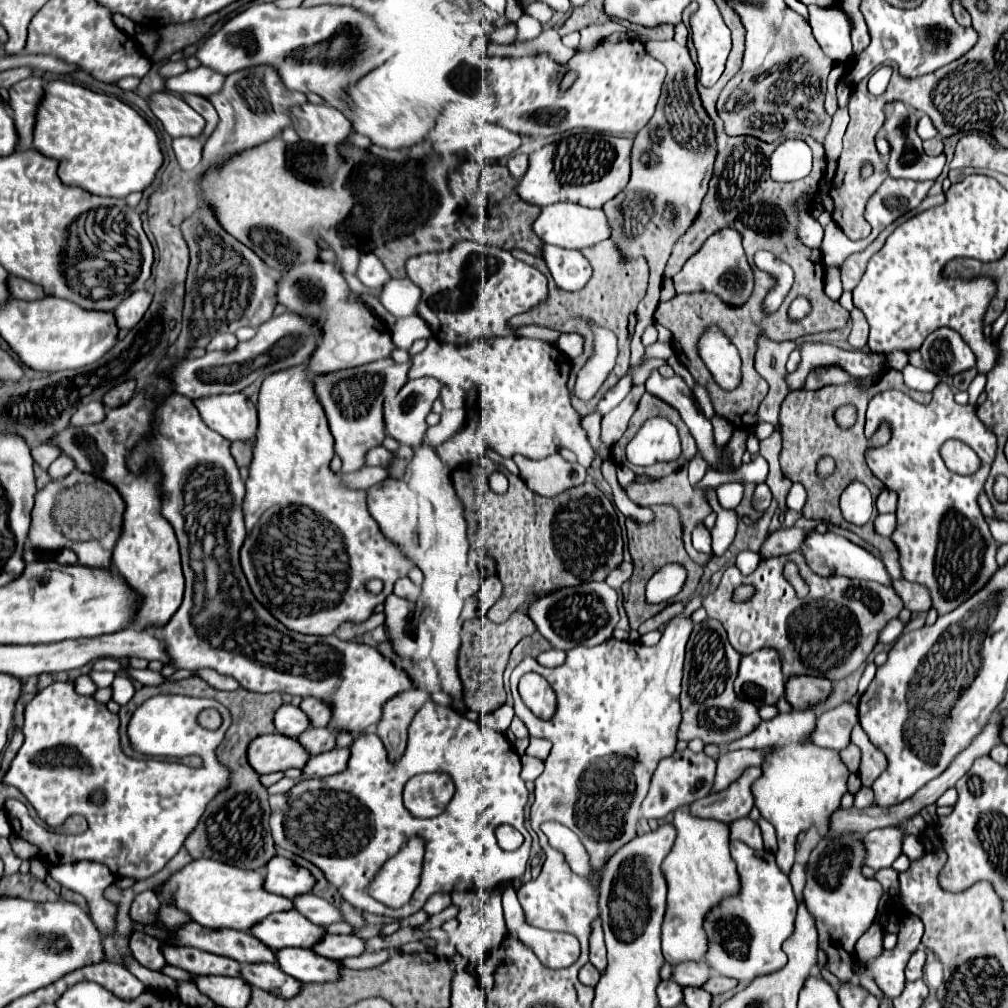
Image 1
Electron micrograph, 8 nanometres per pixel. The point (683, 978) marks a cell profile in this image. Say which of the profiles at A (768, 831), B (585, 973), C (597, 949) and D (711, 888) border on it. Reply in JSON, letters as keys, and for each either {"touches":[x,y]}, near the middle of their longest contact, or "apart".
{"A":"apart","B":"apart","C":"apart","D":{"touches":[687,960]}}

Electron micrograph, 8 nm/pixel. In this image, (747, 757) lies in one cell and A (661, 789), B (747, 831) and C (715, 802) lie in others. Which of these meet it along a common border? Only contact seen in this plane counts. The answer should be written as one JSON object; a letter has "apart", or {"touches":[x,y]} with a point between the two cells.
{"A":{"touches":[714,776]},"B":"apart","C":{"touches":[735,779]}}

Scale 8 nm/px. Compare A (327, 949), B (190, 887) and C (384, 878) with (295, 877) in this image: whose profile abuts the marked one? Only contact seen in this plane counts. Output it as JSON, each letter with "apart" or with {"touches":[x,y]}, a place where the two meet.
{"A":"apart","B":{"touches":[273,892]},"C":"apart"}

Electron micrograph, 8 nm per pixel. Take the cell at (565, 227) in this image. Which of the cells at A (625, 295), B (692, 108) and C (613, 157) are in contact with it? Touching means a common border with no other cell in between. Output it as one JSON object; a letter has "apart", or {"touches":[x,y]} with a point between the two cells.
{"A":{"touches":[595,243]},"B":{"touches":[608,221]},"C":{"touches":[565,201]}}

